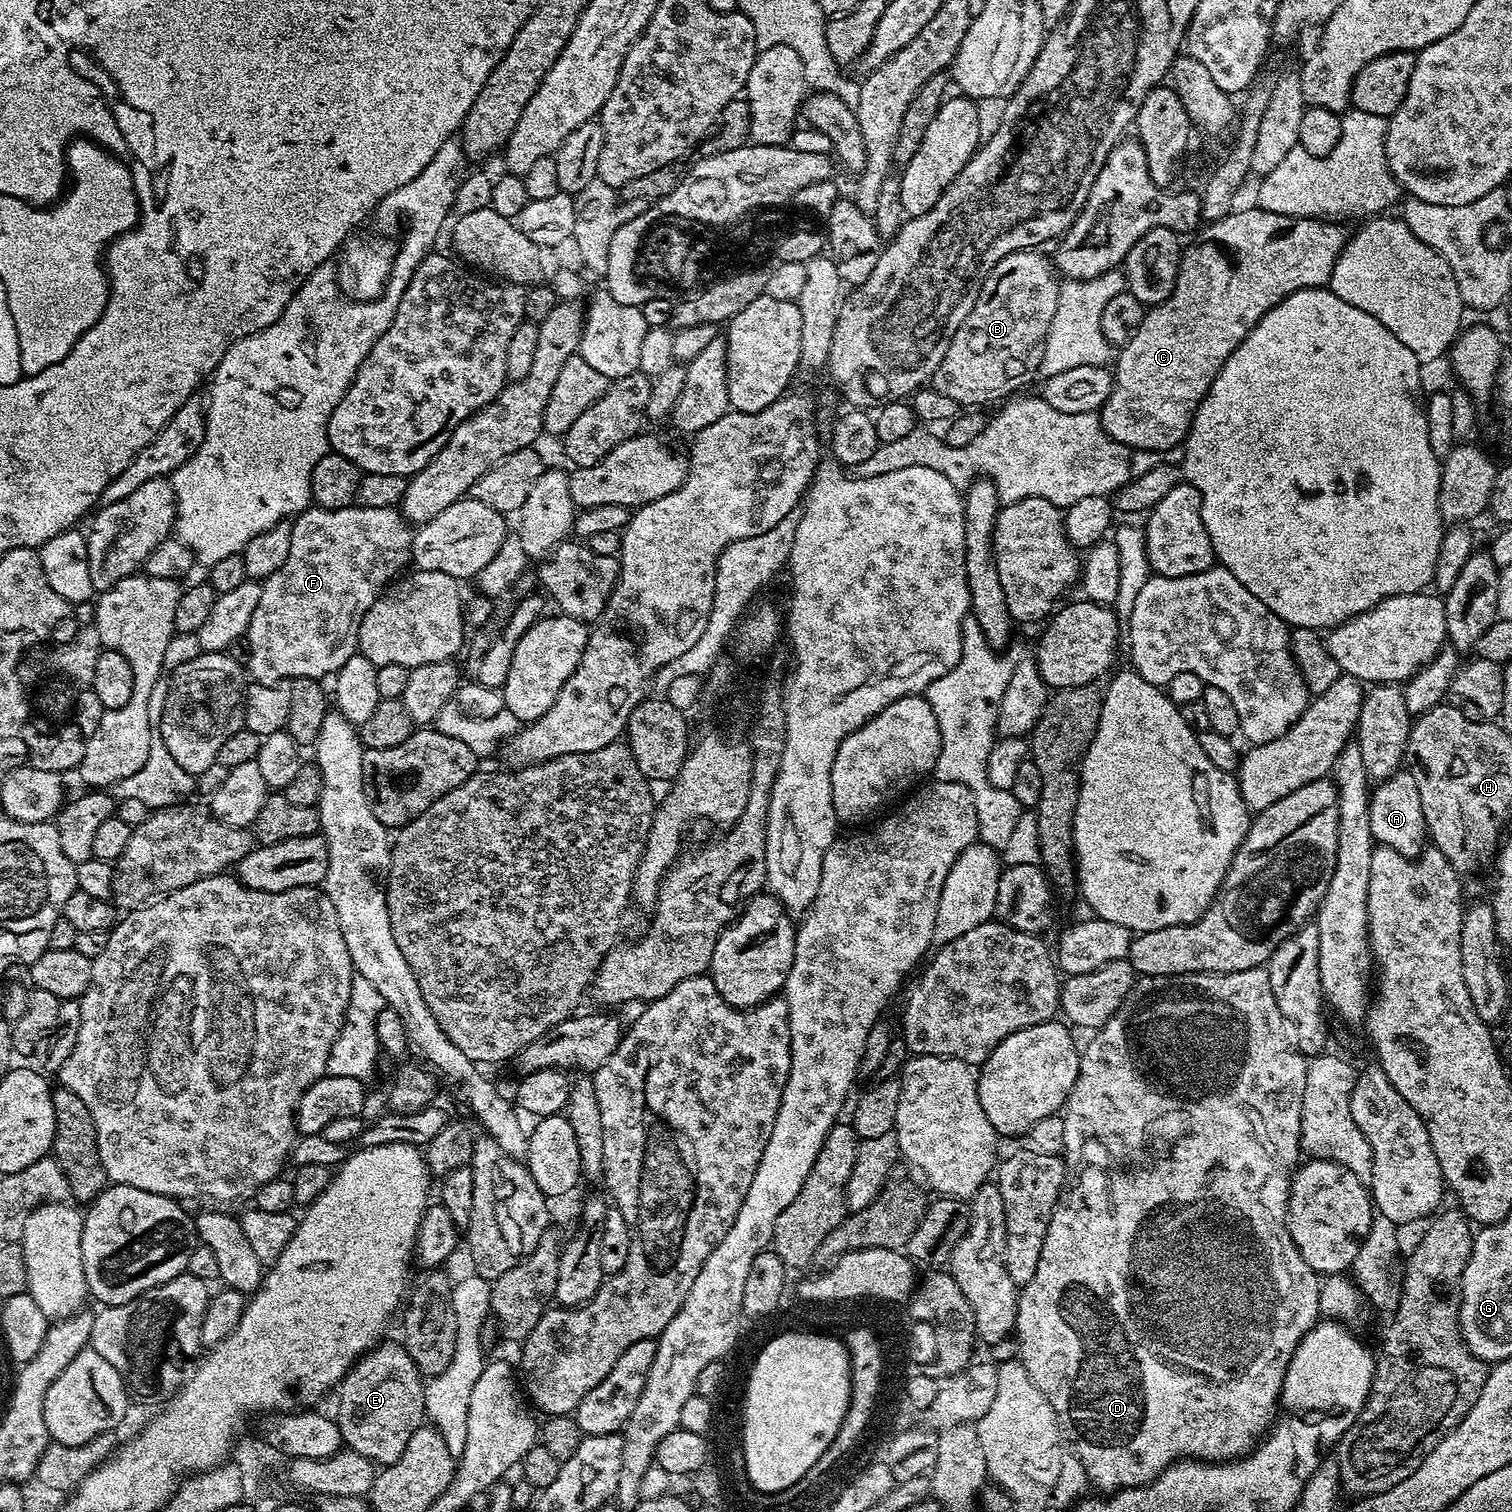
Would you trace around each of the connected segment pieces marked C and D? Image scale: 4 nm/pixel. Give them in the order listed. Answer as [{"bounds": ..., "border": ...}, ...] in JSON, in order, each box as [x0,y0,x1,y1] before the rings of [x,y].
[{"bounds":[1098,206,1350,453],"border":[[[1259,206],[1251,207],[1234,210],[1226,218],[1211,221],[1195,233],[1196,241],[1181,251],[1178,278],[1170,298],[1149,307],[1142,318],[1142,326],[1138,326],[1138,334],[1119,349],[1114,360],[1112,393],[1098,413],[1112,440],[1122,442],[1137,453],[1179,449],[1188,439],[1198,406],[1206,398],[1214,378],[1230,354],[1238,350],[1246,334],[1290,294],[1325,287],[1332,277],[1334,262],[1338,262],[1350,239],[1340,225],[1343,223],[1311,216],[1283,216]]]},{"bounds":[1014,967,1321,1494],"border":[[[1267,967],[1238,970],[1237,972],[1199,972],[1198,974],[1182,974],[1181,976],[1140,976],[1130,990],[1130,994],[1118,1006],[1118,1010],[1088,1045],[1083,1045],[1080,1054],[1078,1078],[1068,1095],[1068,1103],[1062,1109],[1066,1126],[1066,1146],[1062,1159],[1066,1165],[1066,1187],[1060,1193],[1060,1201],[1052,1215],[1050,1230],[1046,1234],[1046,1242],[1042,1246],[1042,1258],[1038,1262],[1038,1270],[1034,1270],[1034,1278],[1019,1289],[1020,1302],[1016,1315],[1014,1339],[1019,1344],[1019,1361],[1026,1366],[1034,1386],[1046,1394],[1050,1406],[1058,1414],[1068,1439],[1076,1450],[1076,1456],[1082,1462],[1093,1489],[1104,1494],[1119,1492],[1121,1488],[1135,1488],[1141,1484],[1150,1484],[1163,1474],[1165,1468],[1185,1458],[1203,1460],[1205,1462],[1231,1462],[1241,1456],[1247,1456],[1255,1449],[1258,1438],[1263,1437],[1274,1423],[1278,1412],[1280,1391],[1286,1378],[1286,1370],[1294,1358],[1294,1350],[1302,1342],[1302,1338],[1321,1319],[1320,1285],[1321,1277],[1298,1254],[1298,1246],[1294,1246],[1294,1238],[1288,1229],[1288,1187],[1292,1184],[1292,1174],[1302,1160],[1300,1147],[1300,1123],[1302,1122],[1302,1094],[1306,1090],[1306,1070],[1309,1057],[1301,1054],[1296,1045],[1294,1026],[1290,1026],[1290,1018],[1278,1010],[1278,1002],[1274,1002],[1274,990],[1270,990],[1270,978]]]}]

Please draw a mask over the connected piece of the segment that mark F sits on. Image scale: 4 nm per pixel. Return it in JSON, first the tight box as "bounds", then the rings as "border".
{"bounds":[246,506,414,684],"border":[[[309,506],[291,521],[291,526],[290,555],[260,584],[262,599],[248,627],[250,658],[246,672],[258,684],[279,684],[298,678],[320,680],[335,674],[351,656],[357,655],[363,616],[404,572],[403,568],[409,567],[412,558],[414,528],[399,507],[322,509]]]}

